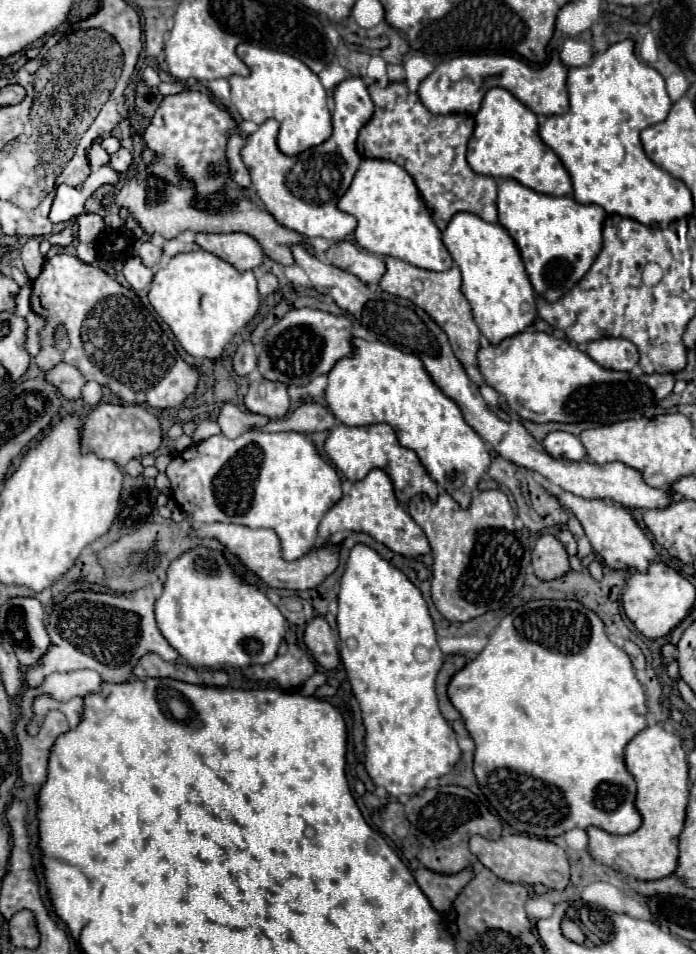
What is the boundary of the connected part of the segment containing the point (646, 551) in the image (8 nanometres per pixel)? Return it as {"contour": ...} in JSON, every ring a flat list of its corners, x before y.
{"contour":[[556,490,554,498,560,502,560,506,564,510,568,510,570,514,574,514,580,520,594,552,602,556,602,560,608,568,646,570,648,564,654,560,656,550,654,550,652,542,644,536,644,532,640,530,640,526,634,522,634,518,630,516,630,512,626,508,610,504,606,500,600,500,600,498,592,498,592,500,580,498,580,496,568,494,564,490]]}

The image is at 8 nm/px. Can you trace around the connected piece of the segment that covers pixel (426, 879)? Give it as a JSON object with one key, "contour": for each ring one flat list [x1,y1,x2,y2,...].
{"contour":[[418,868,414,872,414,876,416,876,420,890,426,894,426,898,434,906,434,910,438,914,442,914,452,906,456,894,462,890,462,886,468,884,468,878,472,878,472,868,468,868,460,874,454,874,454,876,438,874,438,872,432,872,426,868]]}

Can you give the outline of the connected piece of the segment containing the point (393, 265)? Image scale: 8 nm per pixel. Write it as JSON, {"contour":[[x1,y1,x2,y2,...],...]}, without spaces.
{"contour":[[386,258,386,274,382,276,378,286,384,292,408,298,410,302,416,302,416,306,420,306,448,334,452,350,454,350,456,358,462,362,462,366,478,368,476,354,480,350,480,330,472,318,470,304,460,290,458,266,452,266,450,270,444,270,444,272,430,272,430,270,416,268,398,258]]}

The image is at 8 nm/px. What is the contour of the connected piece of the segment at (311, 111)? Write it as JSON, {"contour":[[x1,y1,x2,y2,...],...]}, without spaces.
{"contour":[[240,44,236,52,240,60,250,68,250,76,246,78,228,78,232,88,232,104,240,112,242,120,252,120,256,124,262,124,266,118,278,120,278,148,286,156,296,156,330,138,332,124,326,90,320,84,320,78,304,62,290,54,258,48,252,44]]}

